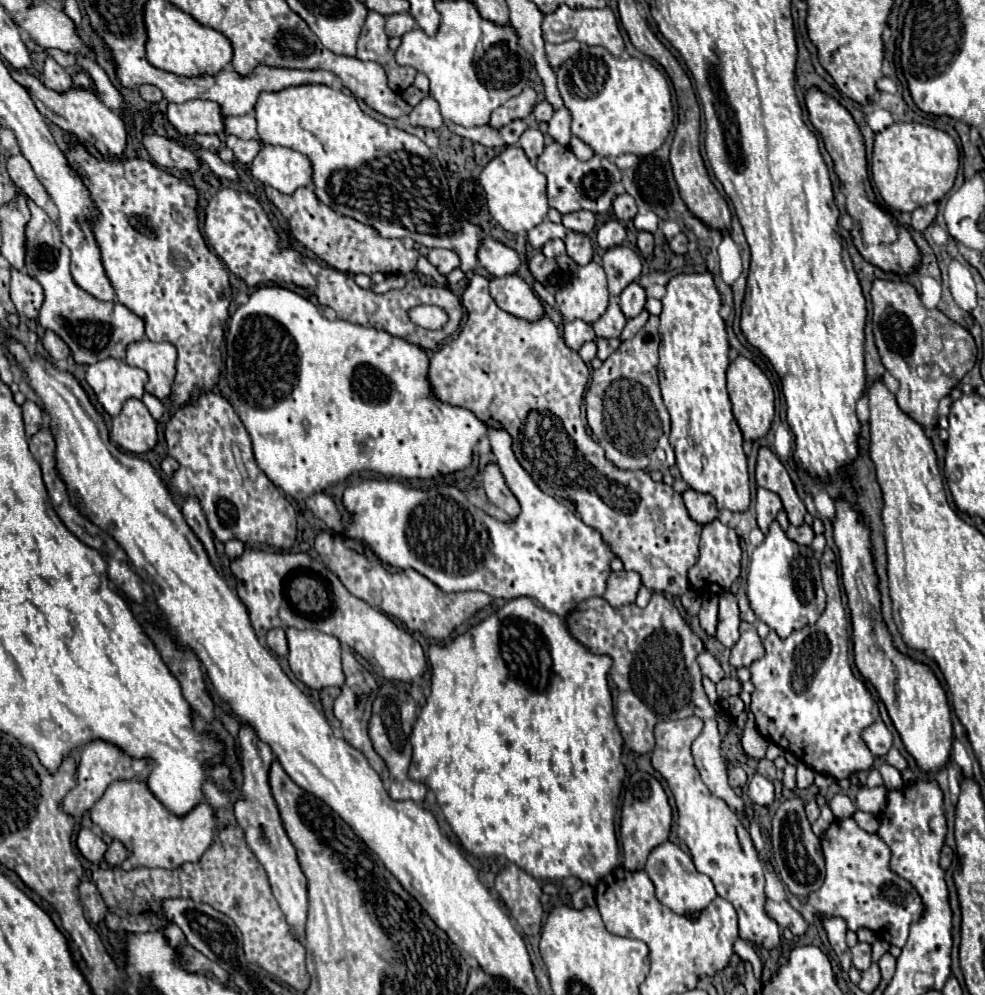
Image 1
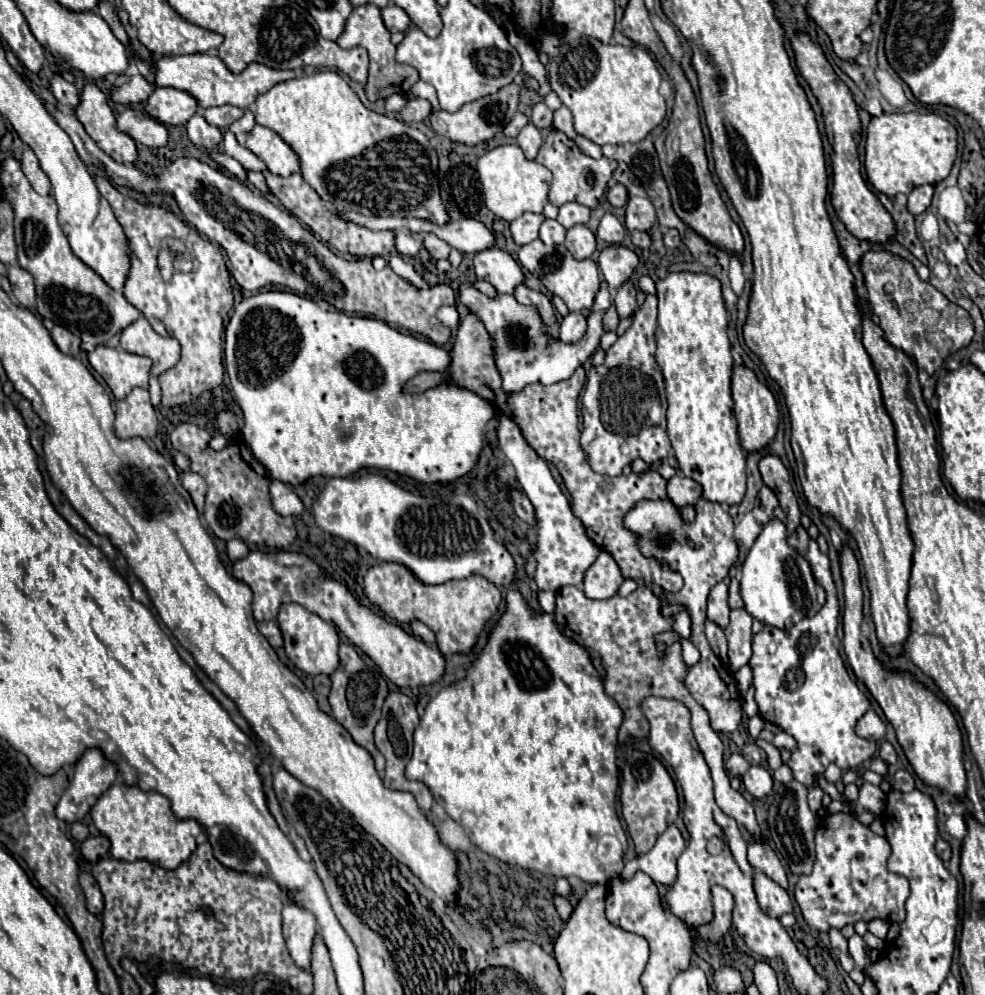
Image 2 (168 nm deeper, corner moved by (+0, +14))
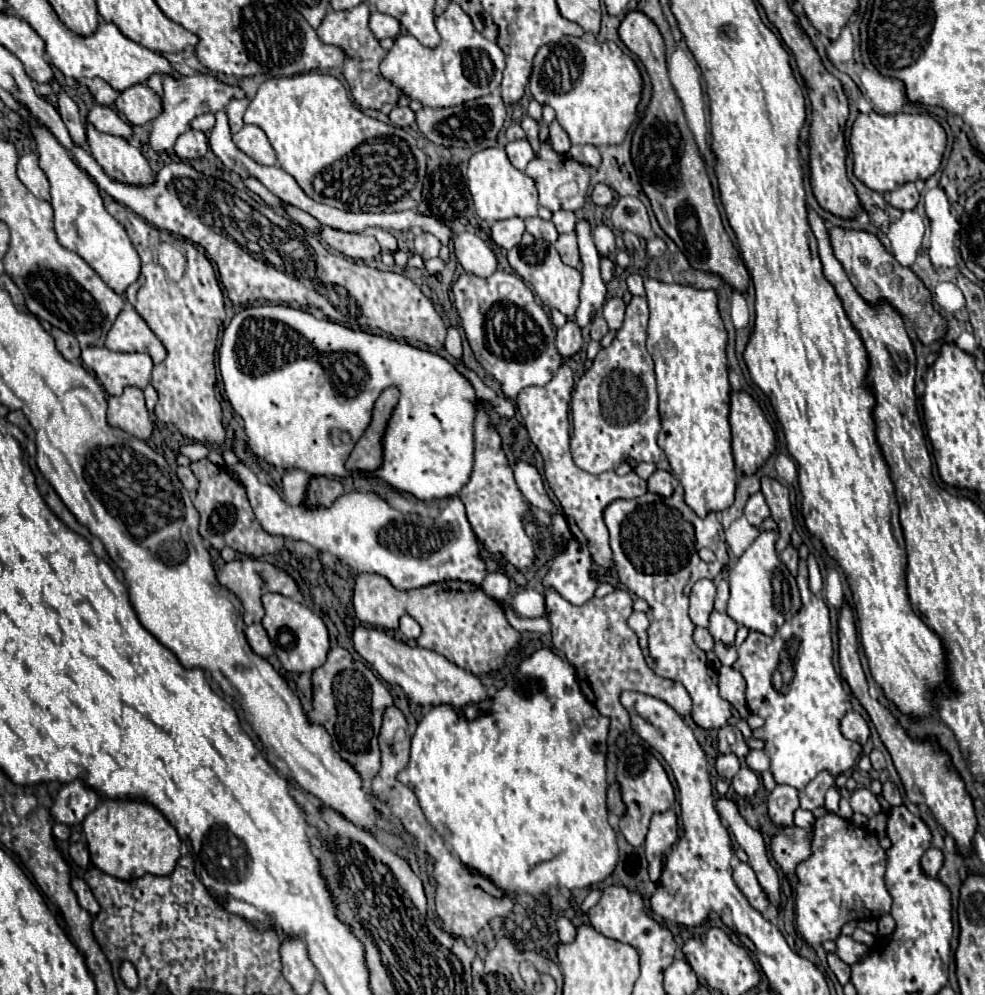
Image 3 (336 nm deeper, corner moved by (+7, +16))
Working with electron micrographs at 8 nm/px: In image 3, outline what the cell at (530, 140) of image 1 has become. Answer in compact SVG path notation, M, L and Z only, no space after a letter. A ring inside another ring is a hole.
M515 140L515 142L509 142L505 146L505 152L511 160L511 164L517 168L517 170L525 170L529 160L533 158L533 150L531 150L531 144L529 140Z

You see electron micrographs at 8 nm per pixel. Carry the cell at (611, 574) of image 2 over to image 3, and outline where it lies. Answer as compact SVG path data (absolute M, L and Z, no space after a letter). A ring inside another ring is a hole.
M573 538L565 552L561 552L553 560L551 570L543 580L543 586L553 586L565 600L581 606L593 598L599 586L591 572L591 566L591 552Z

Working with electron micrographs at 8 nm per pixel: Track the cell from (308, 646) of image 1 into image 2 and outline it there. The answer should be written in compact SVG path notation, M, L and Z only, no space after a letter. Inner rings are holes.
M282 604L280 612L278 612L278 626L282 630L282 638L284 638L284 650L286 656L290 658L290 662L302 670L304 674L332 674L332 670L336 670L336 666L340 664L338 658L338 632L334 628L334 624L324 622L318 614L312 614L308 610L304 610L300 604Z

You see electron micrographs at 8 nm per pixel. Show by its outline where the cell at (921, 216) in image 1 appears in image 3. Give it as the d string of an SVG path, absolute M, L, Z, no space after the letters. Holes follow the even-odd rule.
M913 182L903 184L901 188L893 190L891 192L891 200L889 200L891 206L895 206L895 208L899 208L903 212L905 210L913 210L917 206L917 202L919 202L919 192L917 192L917 188L915 188Z

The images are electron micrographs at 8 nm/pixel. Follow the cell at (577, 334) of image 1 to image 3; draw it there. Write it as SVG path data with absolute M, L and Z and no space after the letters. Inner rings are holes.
M567 322L565 326L557 328L557 350L561 356L569 358L577 354L583 348L583 338L581 338L581 328L575 322Z

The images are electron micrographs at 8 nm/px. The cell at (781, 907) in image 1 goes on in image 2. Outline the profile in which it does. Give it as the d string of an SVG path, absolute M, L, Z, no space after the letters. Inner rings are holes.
M754 870L754 892L760 908L772 916L780 918L782 914L792 912L792 900L784 888L780 888L774 880L770 880L764 872Z

